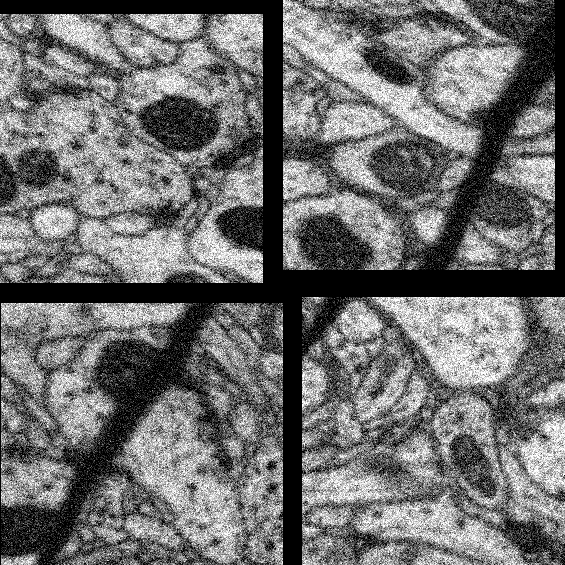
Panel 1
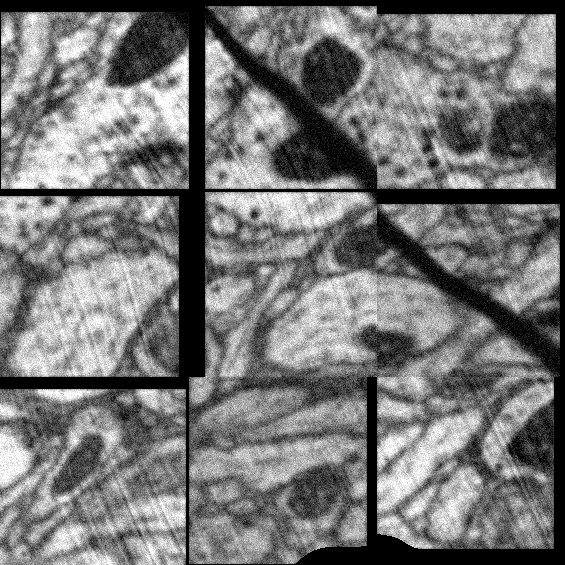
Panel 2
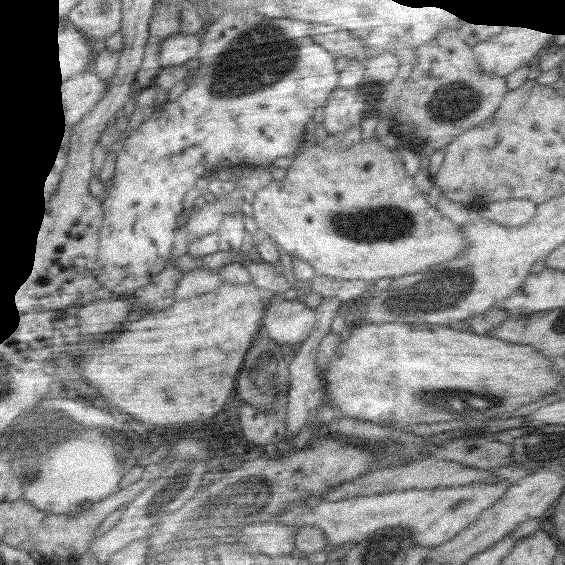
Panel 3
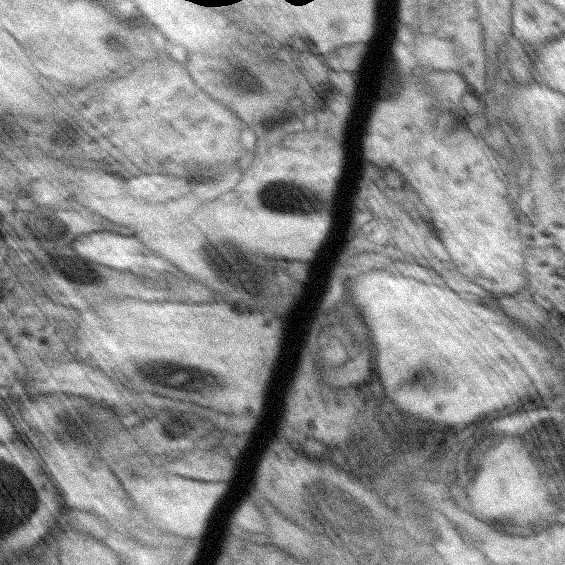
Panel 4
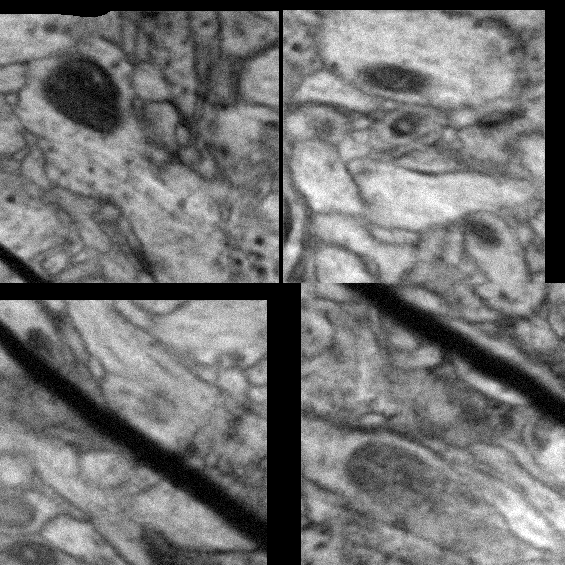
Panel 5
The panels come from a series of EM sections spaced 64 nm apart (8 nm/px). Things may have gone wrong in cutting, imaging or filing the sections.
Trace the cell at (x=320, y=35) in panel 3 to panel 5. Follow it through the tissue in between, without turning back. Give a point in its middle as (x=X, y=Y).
(x=6, y=79)

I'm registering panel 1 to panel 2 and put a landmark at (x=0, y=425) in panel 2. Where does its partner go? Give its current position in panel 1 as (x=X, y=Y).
(x=554, y=407)

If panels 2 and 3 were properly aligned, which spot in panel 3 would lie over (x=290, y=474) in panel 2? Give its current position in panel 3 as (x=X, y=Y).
(x=361, y=532)

